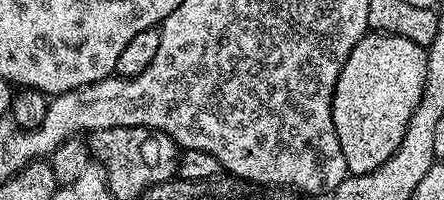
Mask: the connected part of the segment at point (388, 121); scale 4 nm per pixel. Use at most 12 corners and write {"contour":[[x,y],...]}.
{"contour":[[373,32],[332,96],[349,174],[398,151],[427,54]]}

